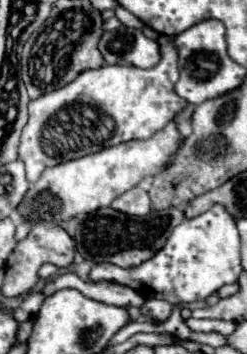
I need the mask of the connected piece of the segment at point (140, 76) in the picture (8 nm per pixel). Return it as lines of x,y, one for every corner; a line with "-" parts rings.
161,35
157,41
163,55
151,69
103,65
83,71
69,85
29,101
29,121
21,133
19,157
25,161
27,179
31,183
51,165
79,159
123,141
149,139
187,105
187,101
173,91
179,79
173,39

